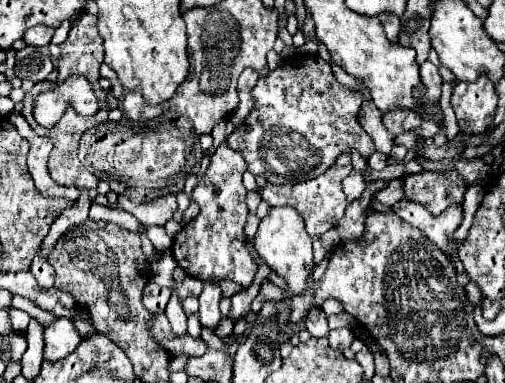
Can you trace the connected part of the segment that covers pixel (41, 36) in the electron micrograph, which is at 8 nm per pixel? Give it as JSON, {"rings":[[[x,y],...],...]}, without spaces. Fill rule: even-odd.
{"rings":[[[34,26],[28,28],[24,34],[24,42],[32,44],[32,46],[48,46],[50,40],[54,36],[54,28],[46,28],[46,26]]]}

